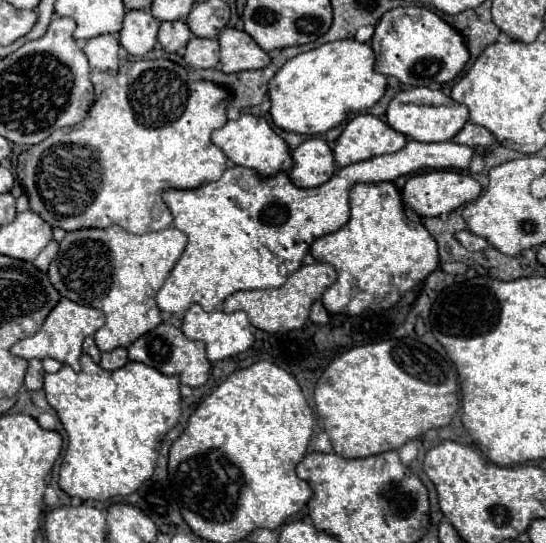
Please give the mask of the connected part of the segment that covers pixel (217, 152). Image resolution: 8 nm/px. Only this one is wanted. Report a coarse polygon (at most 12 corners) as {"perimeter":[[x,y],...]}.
{"perimeter":[[173,60],[93,72],[17,162],[53,228],[171,226],[221,178],[231,92]]}

